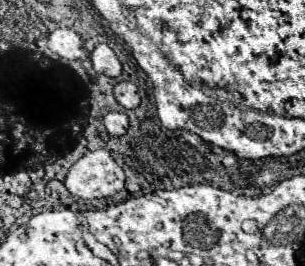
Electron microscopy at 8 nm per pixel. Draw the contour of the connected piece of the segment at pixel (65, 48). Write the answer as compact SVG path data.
M57 28L49 34L49 48L67 60L83 60L89 52L83 46L81 36L71 28Z

